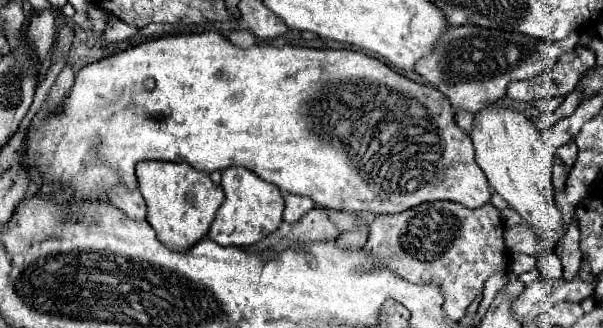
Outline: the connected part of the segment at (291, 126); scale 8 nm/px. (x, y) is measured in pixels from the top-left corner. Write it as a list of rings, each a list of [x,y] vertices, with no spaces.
[[[216,31],[198,33],[198,35],[170,35],[156,41],[142,43],[138,47],[126,49],[122,53],[116,53],[108,59],[102,59],[98,63],[86,65],[78,71],[74,87],[70,97],[64,101],[62,109],[50,119],[36,119],[34,135],[30,141],[26,141],[26,165],[32,167],[32,171],[40,171],[46,179],[46,183],[52,183],[58,189],[72,189],[74,199],[106,199],[106,187],[112,187],[116,183],[124,183],[130,189],[136,187],[136,175],[134,167],[138,161],[146,159],[158,159],[158,161],[186,161],[198,171],[212,173],[216,169],[226,169],[232,165],[246,167],[254,171],[264,181],[278,185],[282,193],[296,193],[310,197],[318,207],[324,209],[340,209],[350,213],[402,213],[410,207],[416,207],[426,201],[456,201],[464,207],[476,209],[486,203],[490,203],[490,185],[484,179],[482,169],[474,161],[474,149],[470,137],[456,125],[454,109],[448,103],[448,99],[432,85],[420,85],[416,81],[410,81],[396,71],[392,71],[382,61],[360,53],[360,51],[344,51],[344,49],[308,49],[308,47],[272,47],[272,45],[254,45],[248,49],[240,49],[232,45],[226,37],[222,37]]]

